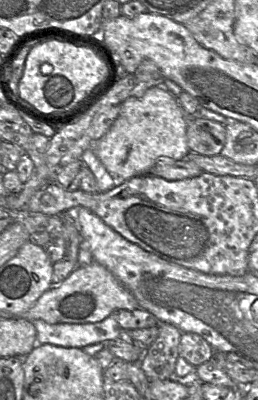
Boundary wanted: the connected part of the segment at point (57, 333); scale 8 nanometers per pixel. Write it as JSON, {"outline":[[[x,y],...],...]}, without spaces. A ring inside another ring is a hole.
{"outline":[[[111,314],[96,323],[49,324],[43,320],[32,321],[37,332],[37,344],[51,344],[65,348],[84,348],[89,345],[116,340],[121,327]]]}

